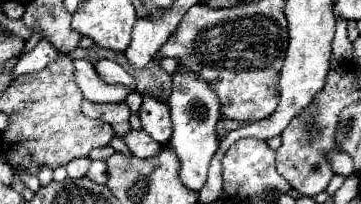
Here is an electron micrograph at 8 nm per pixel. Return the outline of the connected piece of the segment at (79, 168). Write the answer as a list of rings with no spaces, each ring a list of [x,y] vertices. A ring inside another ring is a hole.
[[[81,158],[81,160],[71,160],[65,164],[65,170],[67,170],[67,176],[69,178],[81,178],[87,174],[89,170],[89,158]]]

